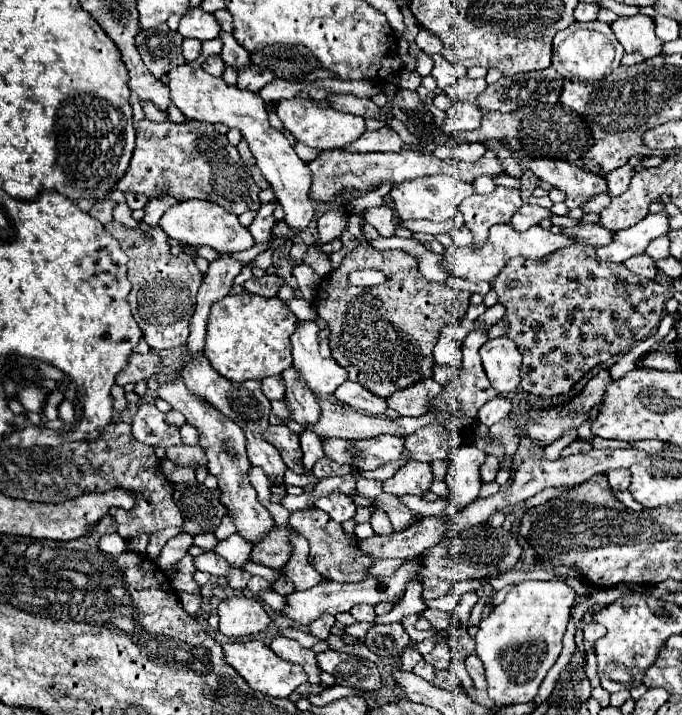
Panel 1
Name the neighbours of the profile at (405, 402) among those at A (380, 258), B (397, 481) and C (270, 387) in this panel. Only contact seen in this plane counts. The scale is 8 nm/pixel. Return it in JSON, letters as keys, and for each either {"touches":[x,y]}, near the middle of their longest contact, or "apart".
{"A":{"touches":[407,386]},"B":"apart","C":"apart"}

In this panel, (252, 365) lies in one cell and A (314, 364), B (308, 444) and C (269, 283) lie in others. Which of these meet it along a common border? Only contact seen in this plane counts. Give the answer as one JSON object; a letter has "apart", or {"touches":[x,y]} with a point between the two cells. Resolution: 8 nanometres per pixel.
{"A":{"touches":[291,344]},"B":"apart","C":{"touches":[260,295]}}

